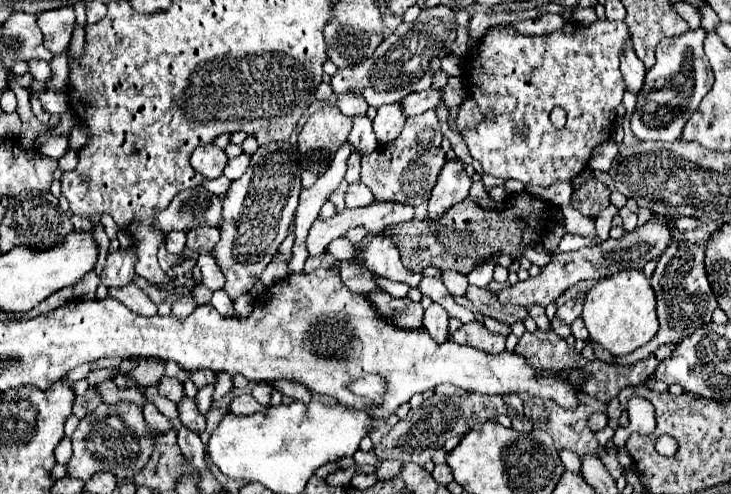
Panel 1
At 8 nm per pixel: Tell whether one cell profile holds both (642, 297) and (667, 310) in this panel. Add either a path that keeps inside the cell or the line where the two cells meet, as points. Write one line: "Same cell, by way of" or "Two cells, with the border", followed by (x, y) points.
Two cells, with the border (621, 359), (623, 356), (633, 353), (636, 349), (647, 345), (658, 332), (657, 297), (650, 278)

